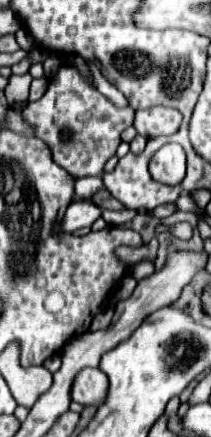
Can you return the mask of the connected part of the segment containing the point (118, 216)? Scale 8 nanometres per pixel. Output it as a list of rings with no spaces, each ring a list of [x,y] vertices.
[[[103,210],[103,218],[111,226],[121,226],[137,216],[137,210]]]

